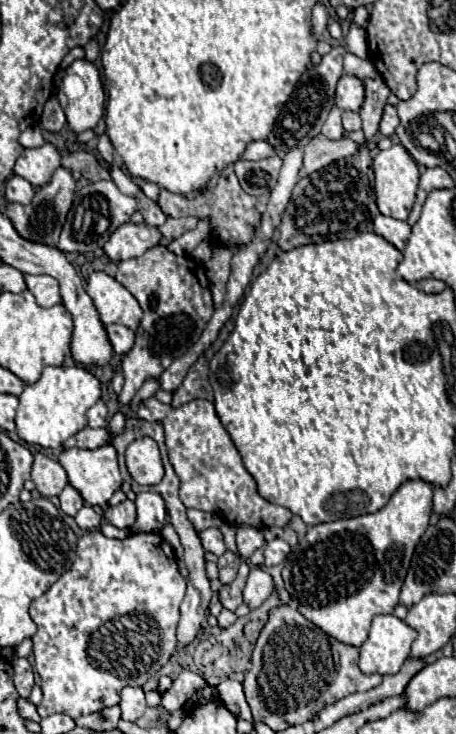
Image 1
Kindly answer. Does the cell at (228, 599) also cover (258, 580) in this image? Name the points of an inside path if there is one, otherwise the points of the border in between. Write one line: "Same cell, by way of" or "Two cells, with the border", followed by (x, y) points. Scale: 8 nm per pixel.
Two cells, with the border (243, 603), (244, 586), (246, 585), (246, 580), (248, 579), (250, 573), (251, 565)

